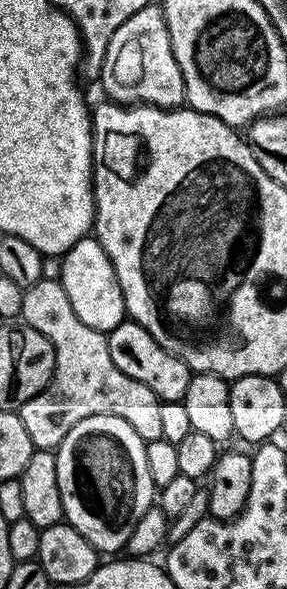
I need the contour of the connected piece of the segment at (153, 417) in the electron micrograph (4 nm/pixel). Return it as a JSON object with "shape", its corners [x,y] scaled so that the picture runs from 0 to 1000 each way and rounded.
{"shape":[[[146,474],[94,486],[70,538],[80,550],[118,555],[118,562],[174,576],[195,604],[195,628],[174,650],[63,696],[91,739],[105,739],[125,762],[206,762],[216,745],[244,739],[244,725],[286,711],[314,711],[314,705],[397,705],[411,711],[439,711],[505,752],[561,747],[557,676],[509,657],[509,650],[481,650],[481,643],[453,643],[453,637],[425,637],[425,630],[411,630],[397,610],[383,610],[373,570],[328,555],[300,555],[300,548],[258,535],[258,521],[244,521],[244,508],[230,508],[230,494],[206,477]]]}

